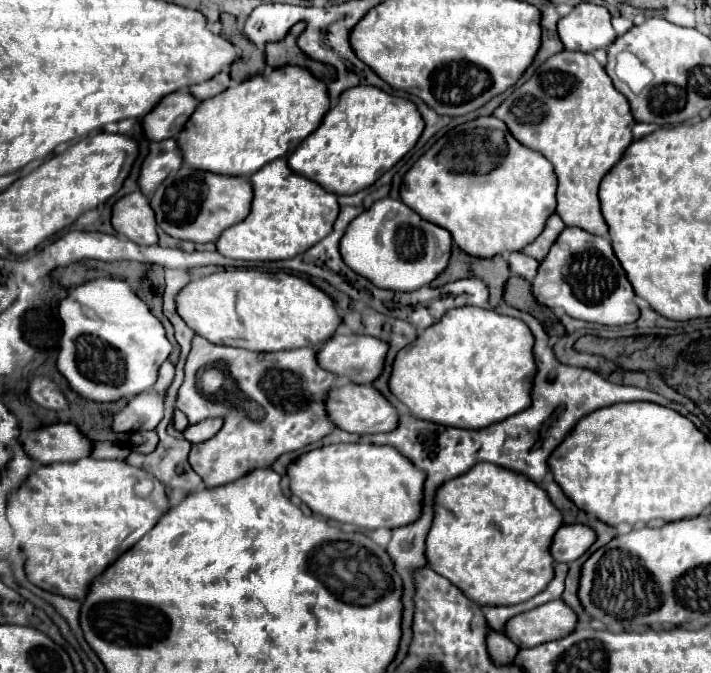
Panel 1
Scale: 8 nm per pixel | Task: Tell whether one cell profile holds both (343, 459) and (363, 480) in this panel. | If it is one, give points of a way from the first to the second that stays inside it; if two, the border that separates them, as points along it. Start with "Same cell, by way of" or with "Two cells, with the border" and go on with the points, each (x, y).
Same cell, by way of (351, 475)

